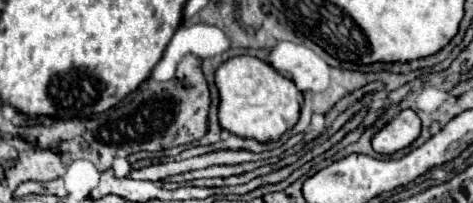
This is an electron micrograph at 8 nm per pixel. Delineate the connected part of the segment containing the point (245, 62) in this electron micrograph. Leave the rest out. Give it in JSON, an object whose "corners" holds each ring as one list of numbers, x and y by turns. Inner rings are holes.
{"corners":[[235,56,223,62,215,72,215,86,219,90,219,124,223,130,241,138,255,138,259,142,279,140,281,134,293,128,299,120,301,92,289,78,277,74,267,62,253,56]]}

